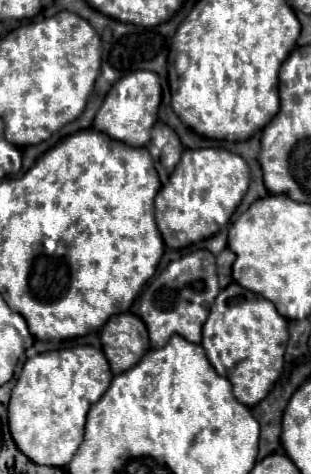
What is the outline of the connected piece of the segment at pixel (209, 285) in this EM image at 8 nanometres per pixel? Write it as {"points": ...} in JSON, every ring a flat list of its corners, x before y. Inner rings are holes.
{"points":[[198,250,192,252,176,262,170,262,168,268,164,272,160,272,156,278,152,278,142,296,140,296,140,318,144,320,148,332,150,332,150,344,152,348,162,348,166,346,166,342,174,336,180,334,184,336,188,342,200,342,202,340,202,326,208,318,210,312,210,304,214,302,214,298,220,294,220,286,218,286,218,272,216,272,216,256,208,250]]}

